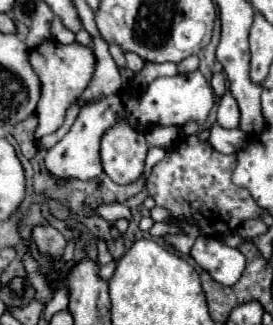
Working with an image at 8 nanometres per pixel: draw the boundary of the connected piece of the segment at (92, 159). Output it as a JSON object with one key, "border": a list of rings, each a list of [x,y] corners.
{"border":[[[194,70],[190,74],[178,74],[172,78],[156,78],[146,86],[146,90],[124,90],[122,96],[120,94],[100,96],[98,100],[88,102],[80,108],[80,114],[72,124],[70,132],[56,146],[48,150],[44,160],[46,168],[58,178],[94,180],[102,174],[100,140],[104,132],[112,128],[120,118],[126,120],[138,132],[144,132],[154,124],[182,128],[186,122],[196,122],[202,126],[212,106],[214,106],[214,92],[200,70]]]}

